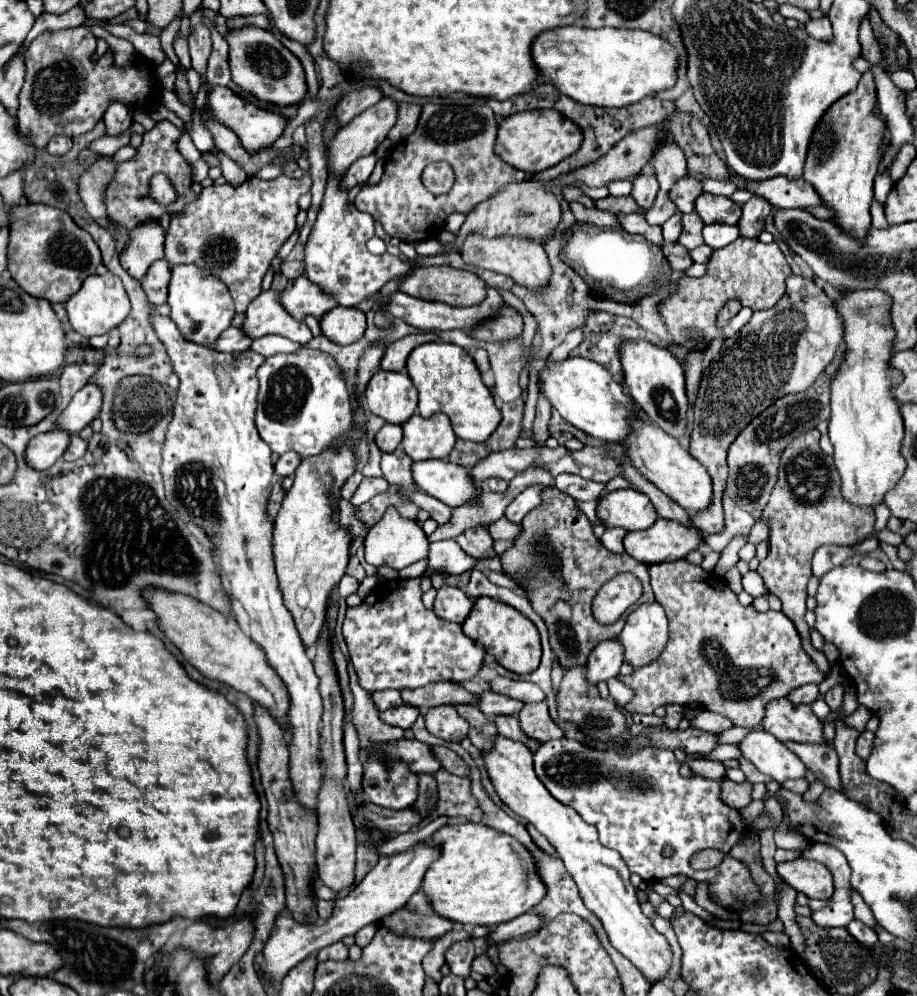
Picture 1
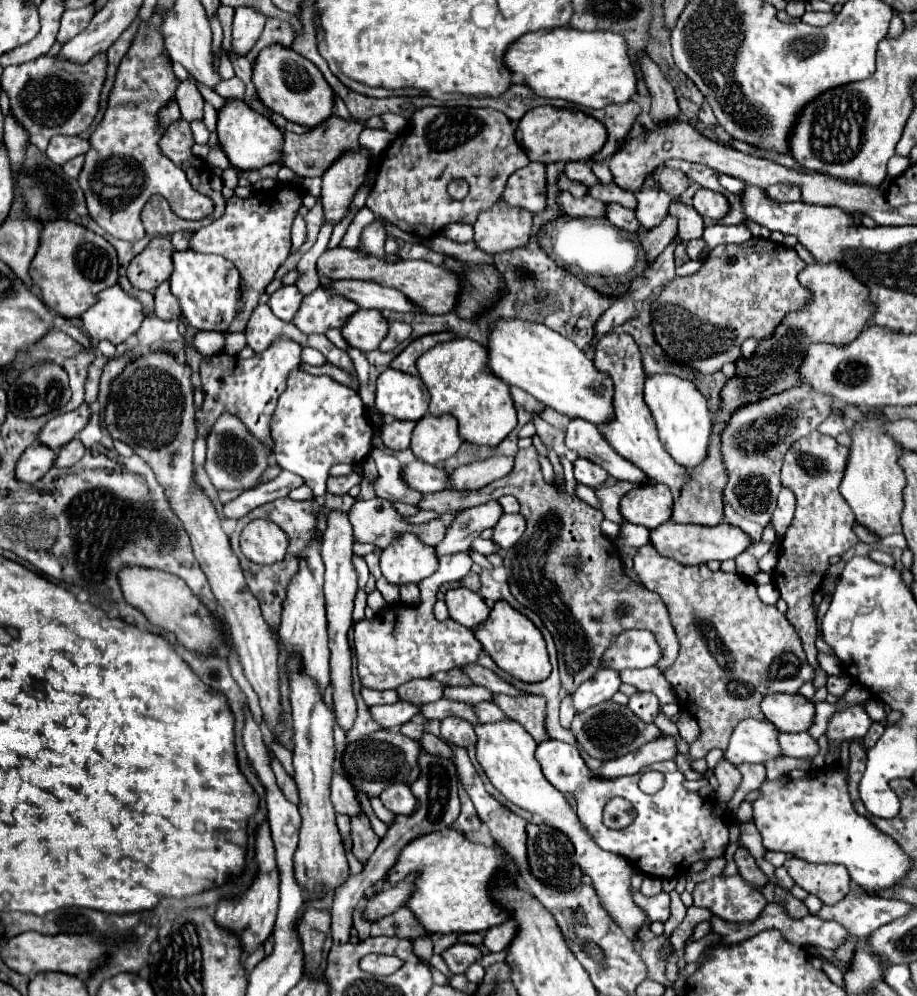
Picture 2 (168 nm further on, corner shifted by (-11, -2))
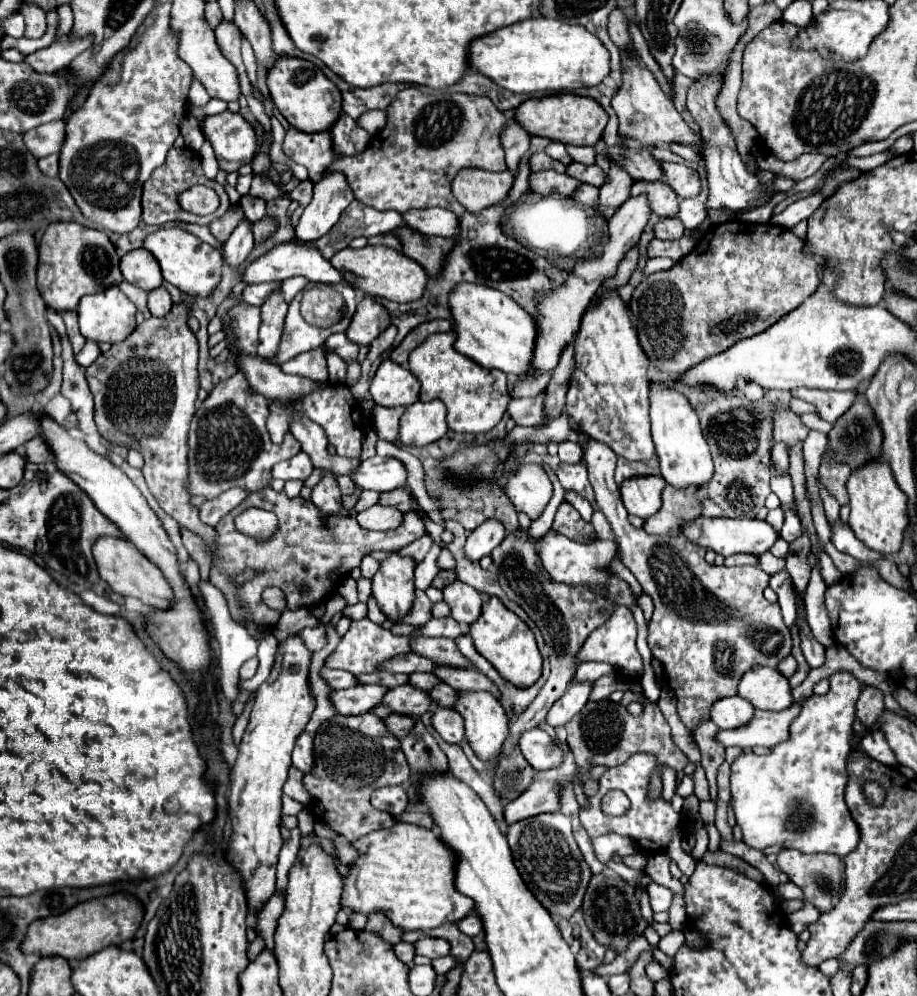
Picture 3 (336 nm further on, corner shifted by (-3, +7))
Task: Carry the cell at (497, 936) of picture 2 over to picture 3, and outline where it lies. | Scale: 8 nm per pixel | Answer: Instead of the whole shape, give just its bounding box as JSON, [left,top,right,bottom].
[458,913,484,937]

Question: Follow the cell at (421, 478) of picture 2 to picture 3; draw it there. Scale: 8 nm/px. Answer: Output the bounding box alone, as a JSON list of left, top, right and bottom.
[354,455,408,493]

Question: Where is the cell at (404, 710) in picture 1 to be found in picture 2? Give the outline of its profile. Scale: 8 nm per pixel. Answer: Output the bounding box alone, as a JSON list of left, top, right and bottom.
[370,700,418,730]

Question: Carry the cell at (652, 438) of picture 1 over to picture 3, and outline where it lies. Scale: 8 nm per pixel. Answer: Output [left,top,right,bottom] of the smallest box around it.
[566,291,656,461]

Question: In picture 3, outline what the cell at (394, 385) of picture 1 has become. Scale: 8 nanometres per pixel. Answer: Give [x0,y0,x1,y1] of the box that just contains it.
[370,359,420,407]

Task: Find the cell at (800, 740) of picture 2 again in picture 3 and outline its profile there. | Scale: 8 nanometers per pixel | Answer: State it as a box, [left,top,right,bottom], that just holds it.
[718,697,808,747]

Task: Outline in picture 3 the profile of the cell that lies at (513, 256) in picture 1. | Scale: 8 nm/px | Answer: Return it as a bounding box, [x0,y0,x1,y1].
[452,169,514,213]

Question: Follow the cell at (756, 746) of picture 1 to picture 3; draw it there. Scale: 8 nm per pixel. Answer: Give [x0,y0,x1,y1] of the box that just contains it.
[710,697,754,729]

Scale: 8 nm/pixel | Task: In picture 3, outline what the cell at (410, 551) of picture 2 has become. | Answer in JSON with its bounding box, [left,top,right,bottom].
[372,553,414,619]

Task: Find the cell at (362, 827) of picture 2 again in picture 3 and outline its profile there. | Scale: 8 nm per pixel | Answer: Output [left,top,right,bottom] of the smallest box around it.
[302,713,410,841]

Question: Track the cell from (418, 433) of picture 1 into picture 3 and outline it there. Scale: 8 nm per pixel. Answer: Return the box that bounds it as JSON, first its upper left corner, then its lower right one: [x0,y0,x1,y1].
[400,401,448,447]

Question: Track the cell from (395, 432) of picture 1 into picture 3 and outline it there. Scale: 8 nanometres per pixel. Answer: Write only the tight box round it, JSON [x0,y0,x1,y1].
[374,407,404,441]

